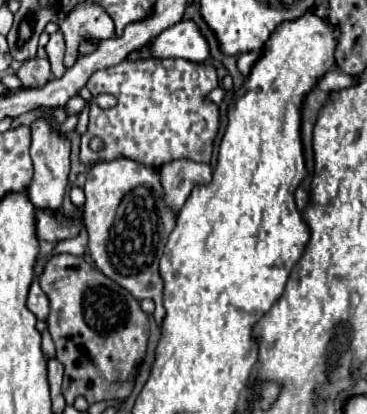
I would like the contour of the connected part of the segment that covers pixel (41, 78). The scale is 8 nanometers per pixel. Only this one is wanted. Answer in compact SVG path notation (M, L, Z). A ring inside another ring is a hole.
M38 57L28 59L22 63L16 75L24 83L24 87L42 87L50 79L50 63L48 59L38 59Z

